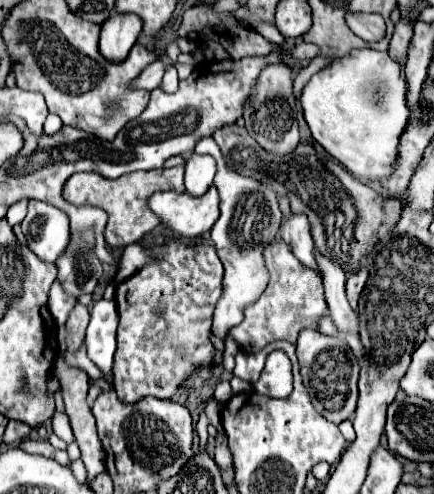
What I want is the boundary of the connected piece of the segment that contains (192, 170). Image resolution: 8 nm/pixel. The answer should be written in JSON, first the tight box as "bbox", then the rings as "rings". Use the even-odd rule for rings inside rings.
{"bbox":[186,154,216,196],"rings":[[[192,154],[186,160],[186,192],[192,196],[202,196],[206,194],[206,190],[212,186],[216,174],[216,162],[210,156],[200,156],[200,154]]]}

